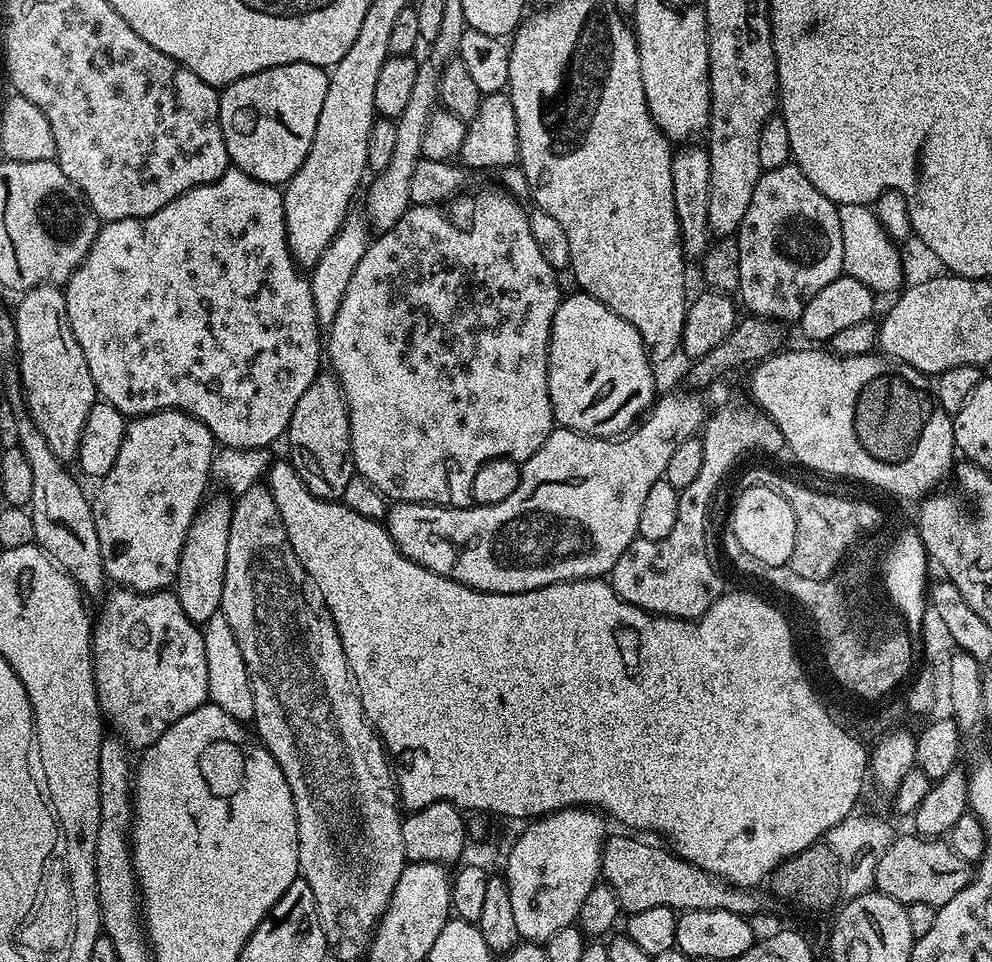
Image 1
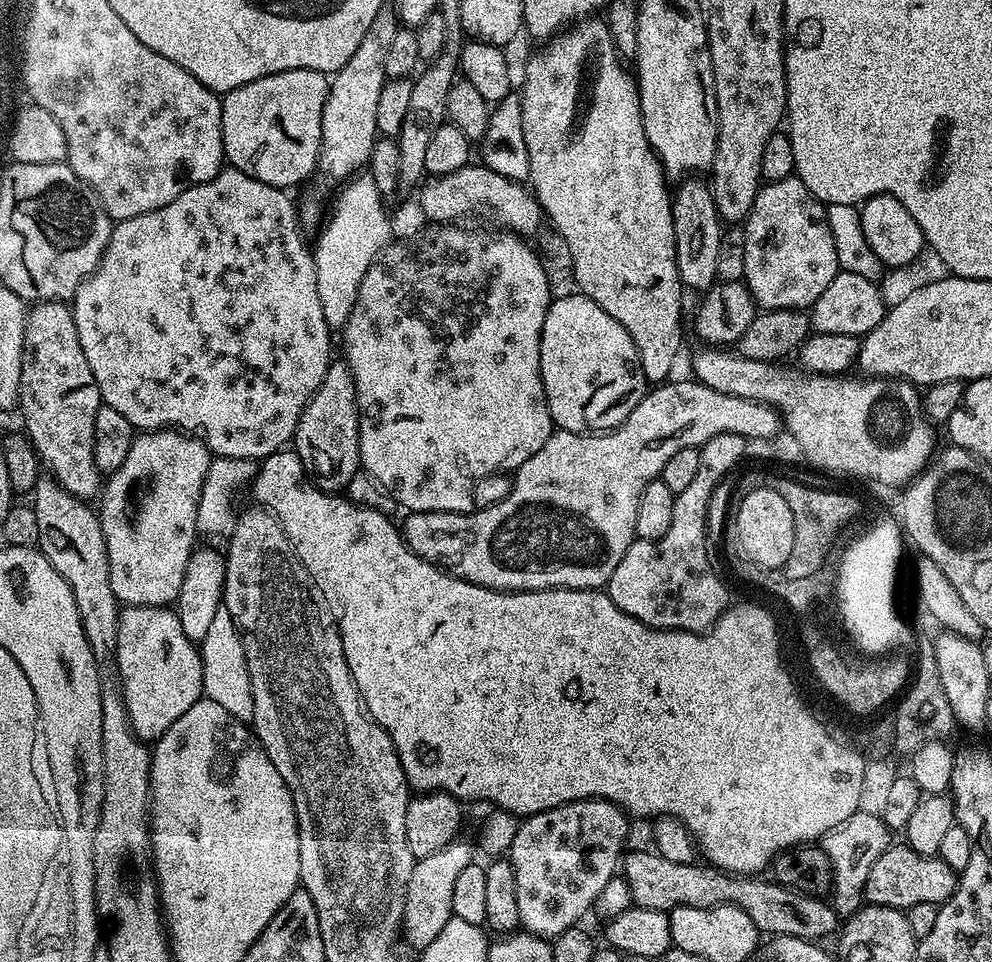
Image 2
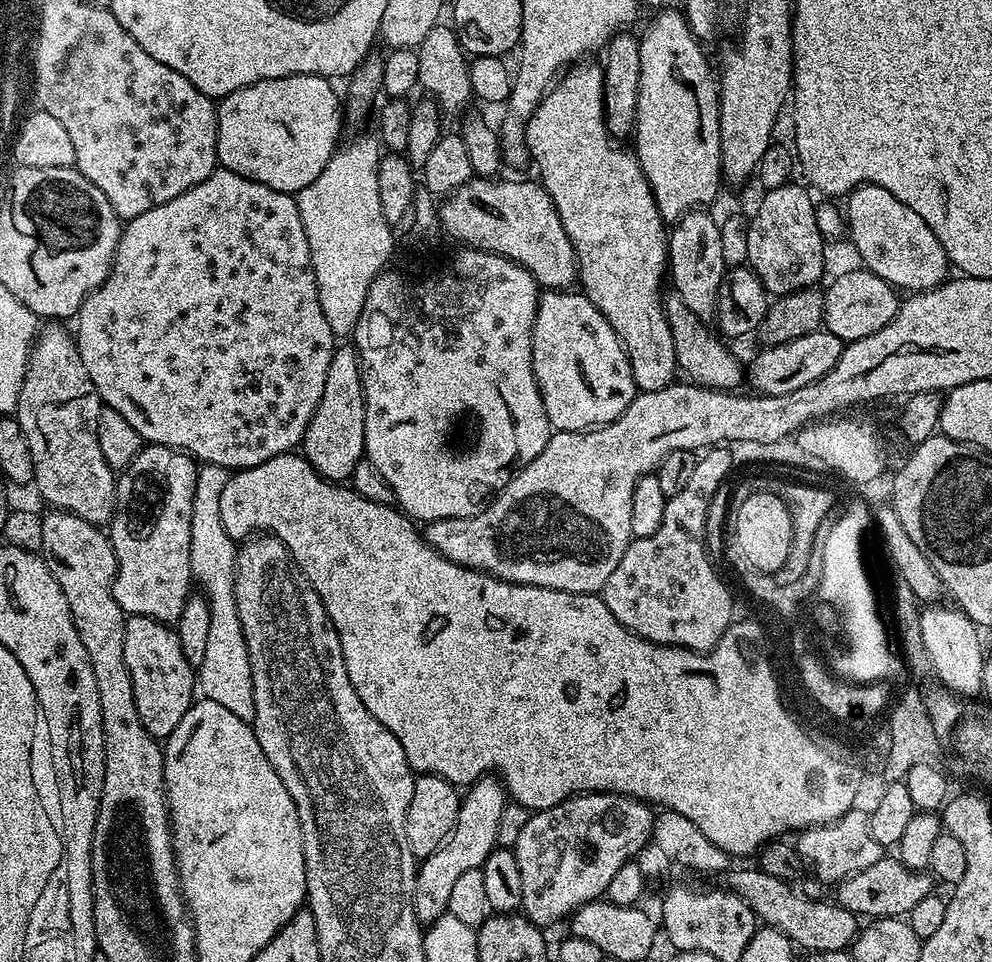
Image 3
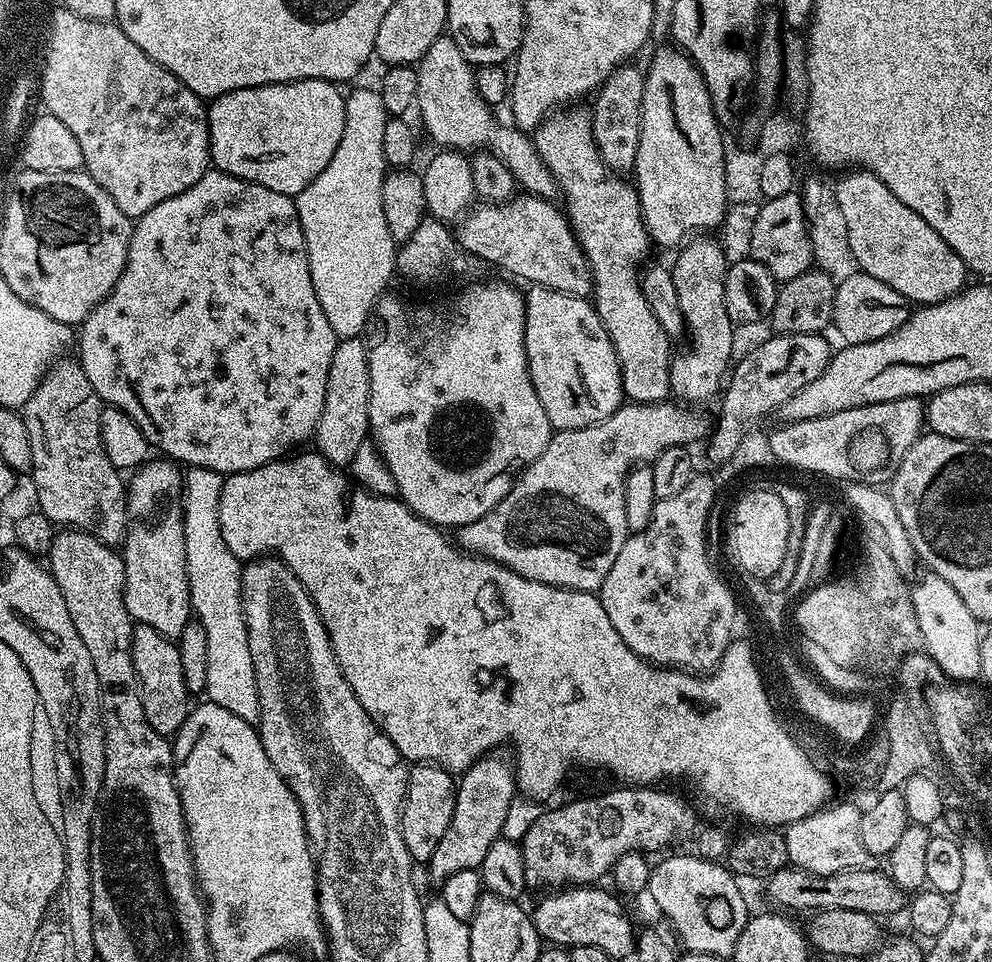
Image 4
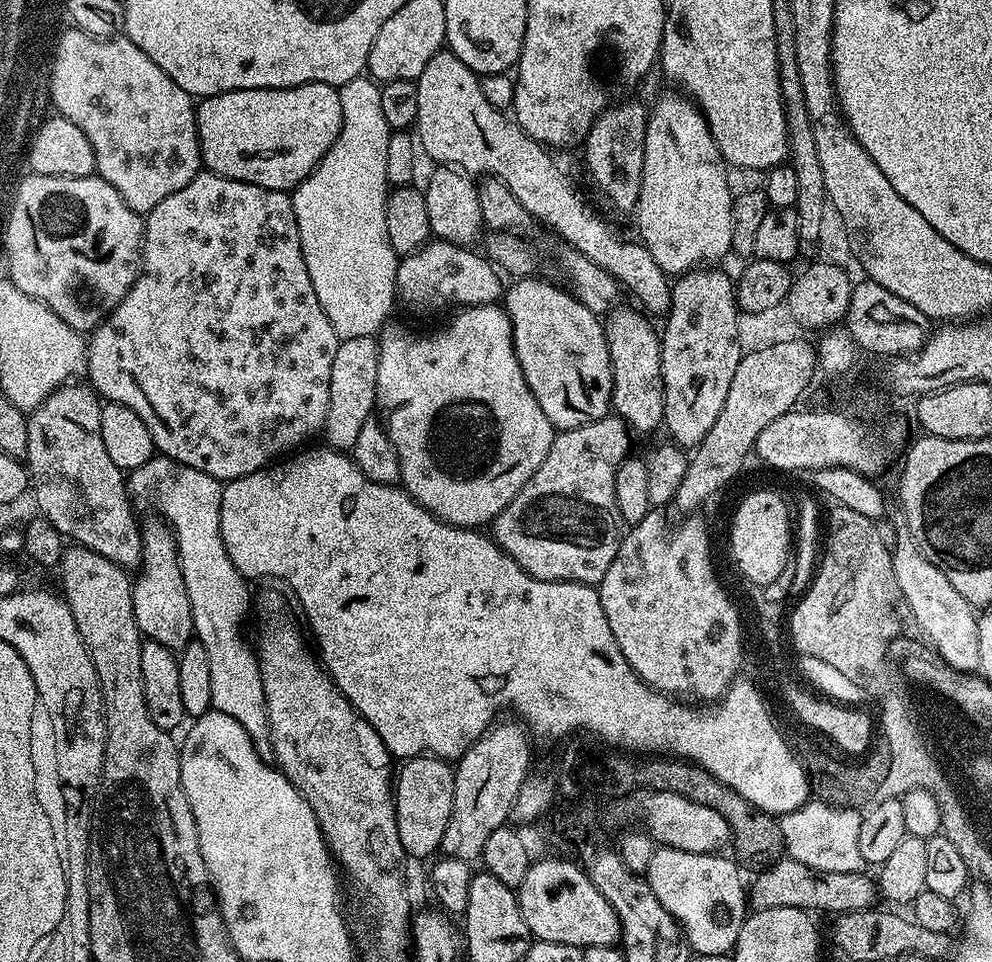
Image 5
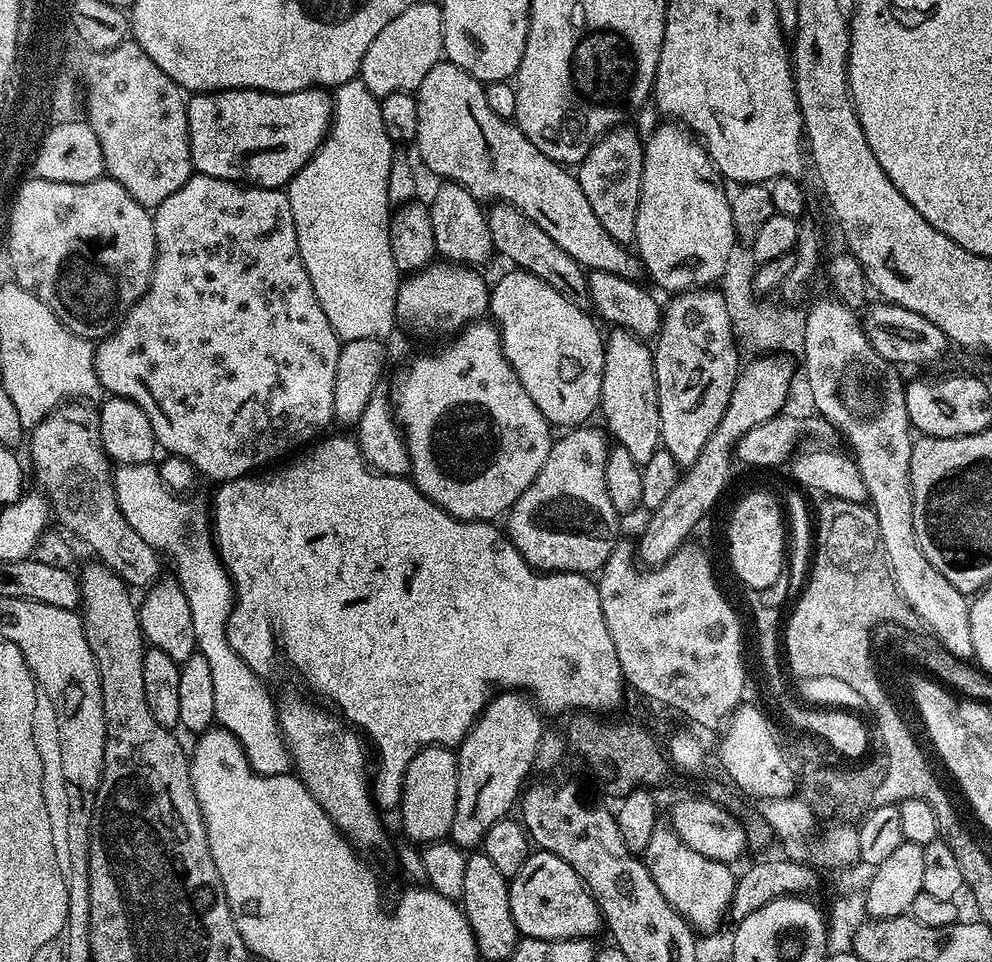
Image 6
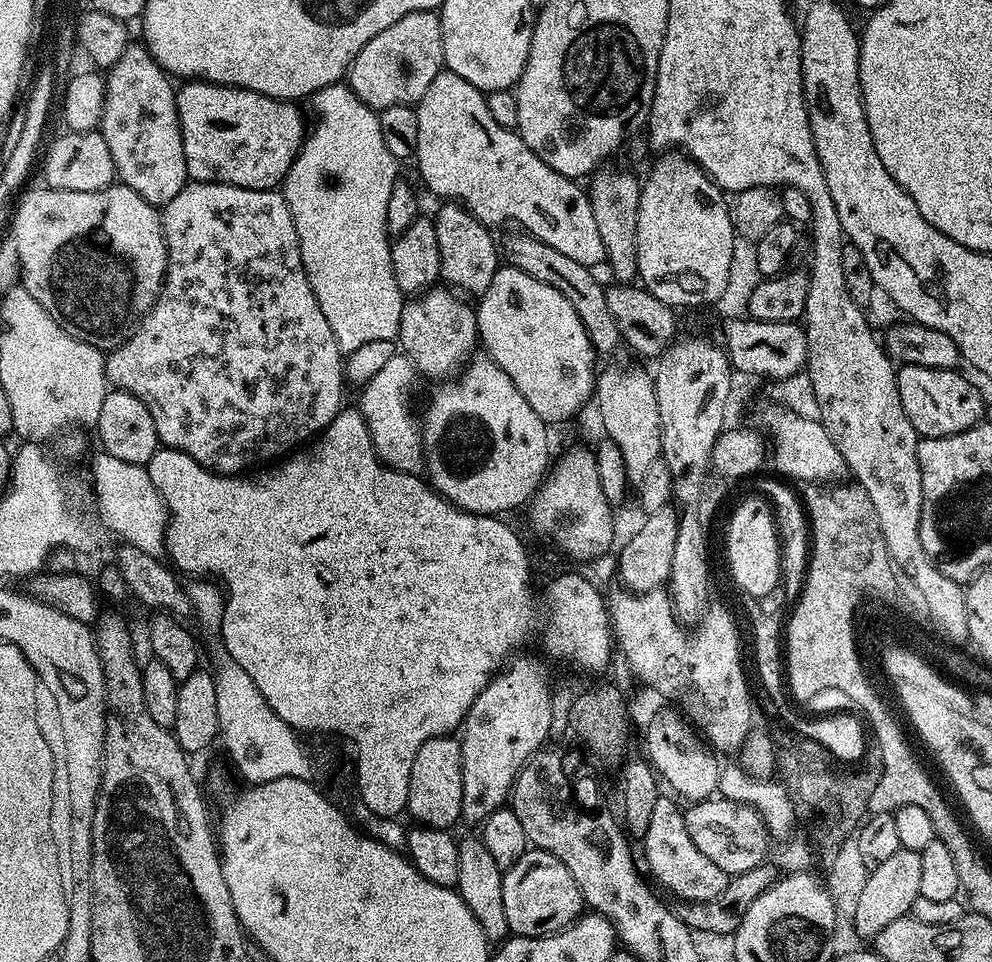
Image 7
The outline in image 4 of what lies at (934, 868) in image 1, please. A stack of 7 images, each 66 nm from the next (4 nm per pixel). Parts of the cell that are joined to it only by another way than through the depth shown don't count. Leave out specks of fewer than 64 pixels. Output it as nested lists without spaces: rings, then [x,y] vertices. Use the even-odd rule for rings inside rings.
[[[789,866],[779,868],[771,876],[767,877],[768,896],[774,903],[778,904],[779,909],[793,908],[794,911],[800,912],[803,908],[812,908],[816,912],[825,912],[826,910],[858,910],[862,914],[870,914],[877,918],[885,918],[884,916],[892,916],[896,911],[903,909],[906,904],[906,893],[900,888],[888,875],[887,871],[874,868],[875,866],[867,866],[856,869],[846,869],[843,872],[832,874],[816,874],[808,872],[806,869]]]

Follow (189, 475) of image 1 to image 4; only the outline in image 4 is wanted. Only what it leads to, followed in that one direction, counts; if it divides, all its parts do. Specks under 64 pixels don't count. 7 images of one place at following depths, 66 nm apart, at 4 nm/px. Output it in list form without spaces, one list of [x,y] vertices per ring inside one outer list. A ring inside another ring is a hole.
[[[167,458],[149,459],[131,473],[126,484],[128,493],[128,529],[124,531],[122,555],[124,557],[124,601],[126,610],[136,624],[158,630],[168,640],[179,641],[182,630],[193,619],[192,595],[188,593],[186,570],[186,534],[184,533],[184,472],[181,465]]]

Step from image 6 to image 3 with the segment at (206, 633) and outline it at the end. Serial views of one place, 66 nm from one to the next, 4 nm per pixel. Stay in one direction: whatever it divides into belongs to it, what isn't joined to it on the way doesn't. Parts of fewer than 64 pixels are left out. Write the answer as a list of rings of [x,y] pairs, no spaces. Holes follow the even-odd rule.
[[[205,464],[196,477],[190,566],[195,583],[204,587],[202,592],[210,606],[210,635],[206,638],[206,658],[198,669],[198,688],[203,699],[218,702],[218,706],[230,710],[230,714],[238,714],[238,718],[250,722],[254,718],[250,658],[242,634],[242,622],[238,618],[238,602],[234,598],[238,544],[226,534],[226,526],[222,526],[222,489],[226,487],[229,475],[229,469]]]

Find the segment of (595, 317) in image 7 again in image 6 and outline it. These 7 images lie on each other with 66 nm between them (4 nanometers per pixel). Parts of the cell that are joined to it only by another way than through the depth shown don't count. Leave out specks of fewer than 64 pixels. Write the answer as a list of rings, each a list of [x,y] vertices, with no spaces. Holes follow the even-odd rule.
[[[503,202],[493,203],[487,209],[486,215],[493,249],[499,255],[501,252],[512,263],[509,265],[515,266],[521,272],[529,272],[542,278],[546,286],[554,286],[554,290],[558,290],[562,298],[574,302],[574,306],[583,309],[589,307],[589,273],[577,260],[570,258],[570,254],[566,254],[566,250],[562,250],[562,246],[558,246],[558,242],[554,242],[554,238],[550,238],[546,230],[542,230],[542,226],[530,222],[530,218],[526,218],[526,214],[519,212],[513,204]]]

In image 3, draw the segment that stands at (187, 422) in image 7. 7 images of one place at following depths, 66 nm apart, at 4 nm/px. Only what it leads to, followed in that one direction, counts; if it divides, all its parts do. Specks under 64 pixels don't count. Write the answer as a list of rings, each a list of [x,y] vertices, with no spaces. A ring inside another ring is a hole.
[[[217,167],[198,186],[178,194],[178,198],[170,198],[170,202],[162,202],[162,206],[154,206],[154,210],[146,210],[146,214],[138,214],[138,218],[123,225],[110,274],[102,286],[88,293],[84,305],[80,307],[79,320],[80,325],[74,328],[78,354],[101,401],[107,407],[118,410],[118,414],[122,414],[122,418],[138,430],[141,441],[177,448],[201,465],[213,464],[229,470],[258,466],[278,454],[293,451],[303,441],[326,386],[330,358],[338,347],[337,337],[330,330],[330,322],[326,322],[326,314],[322,314],[322,302],[318,302],[310,246],[298,214],[295,195],[279,192],[250,178],[242,178],[221,167]]]

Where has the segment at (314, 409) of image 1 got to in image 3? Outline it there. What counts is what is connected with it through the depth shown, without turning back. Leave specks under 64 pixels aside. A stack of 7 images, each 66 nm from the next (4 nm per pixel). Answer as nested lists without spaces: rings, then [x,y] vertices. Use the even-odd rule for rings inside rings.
[[[337,347],[330,358],[330,370],[326,370],[326,386],[318,402],[318,410],[308,423],[302,441],[302,455],[317,474],[326,480],[344,482],[349,479],[364,456],[364,427],[366,426],[366,402],[364,383],[360,373],[360,356],[355,347]]]

